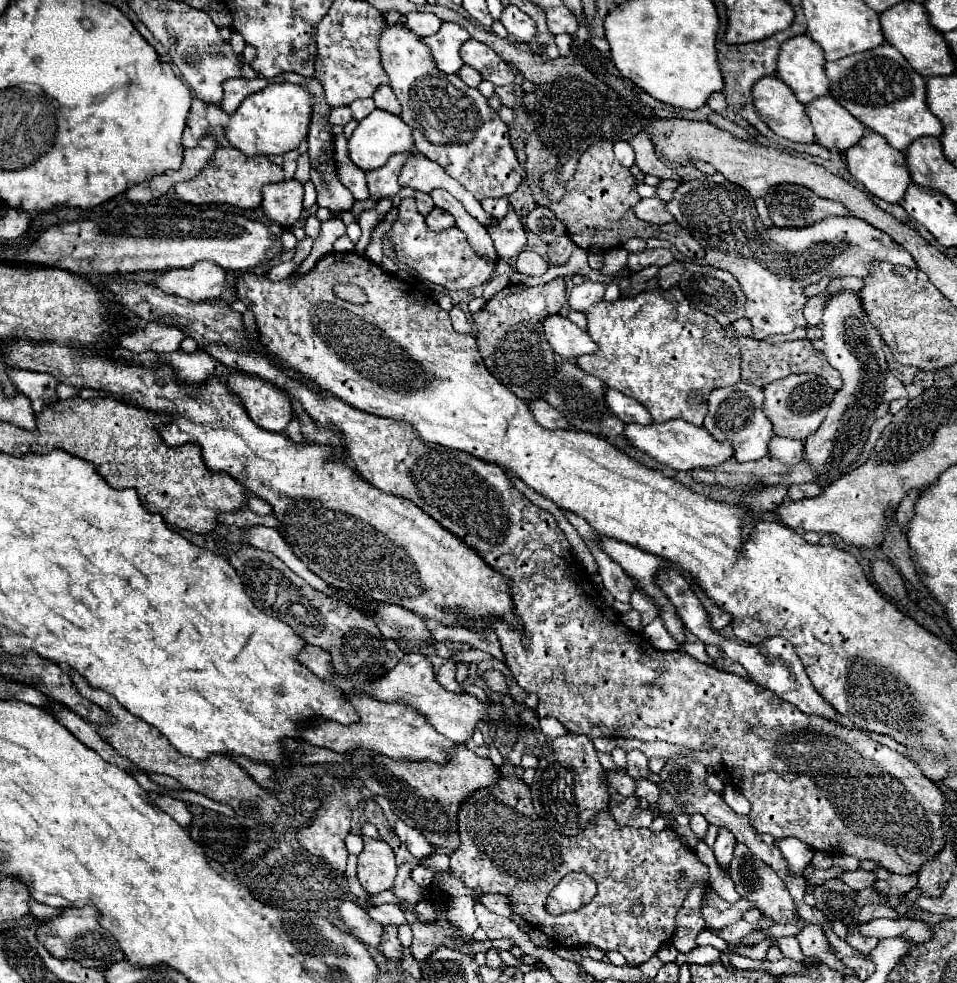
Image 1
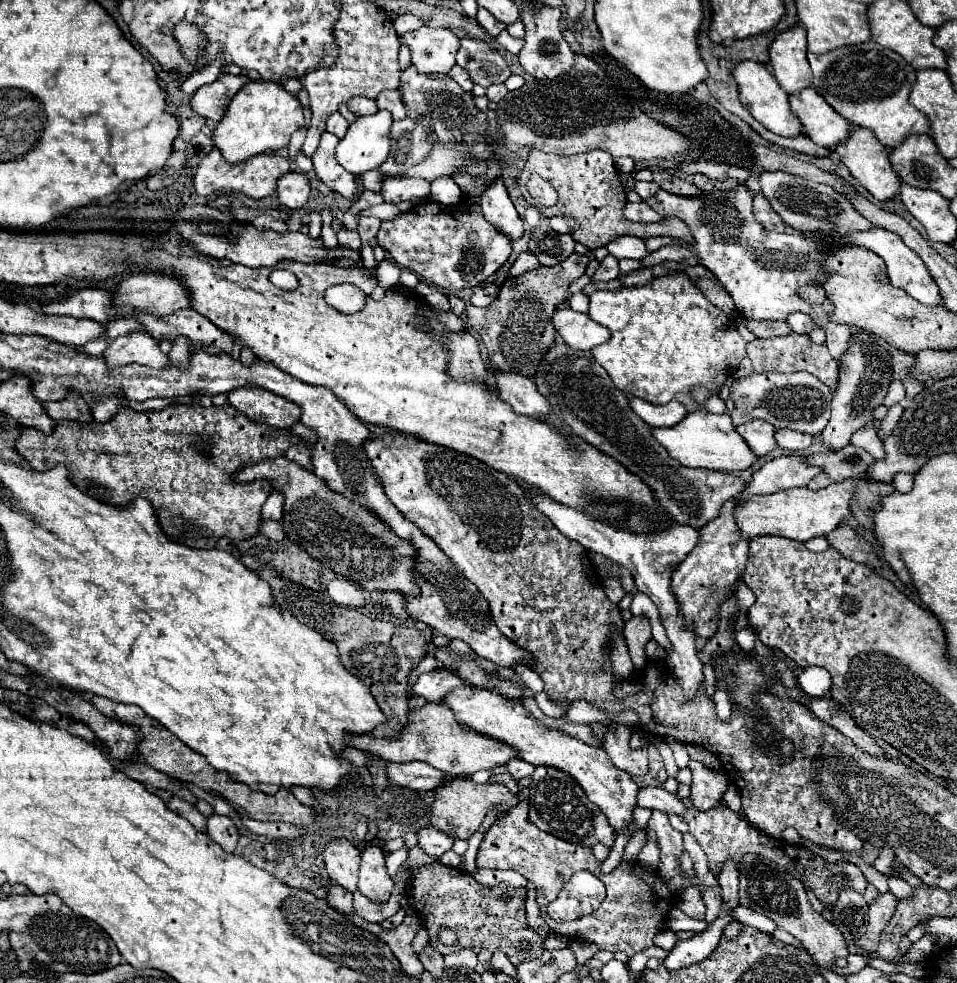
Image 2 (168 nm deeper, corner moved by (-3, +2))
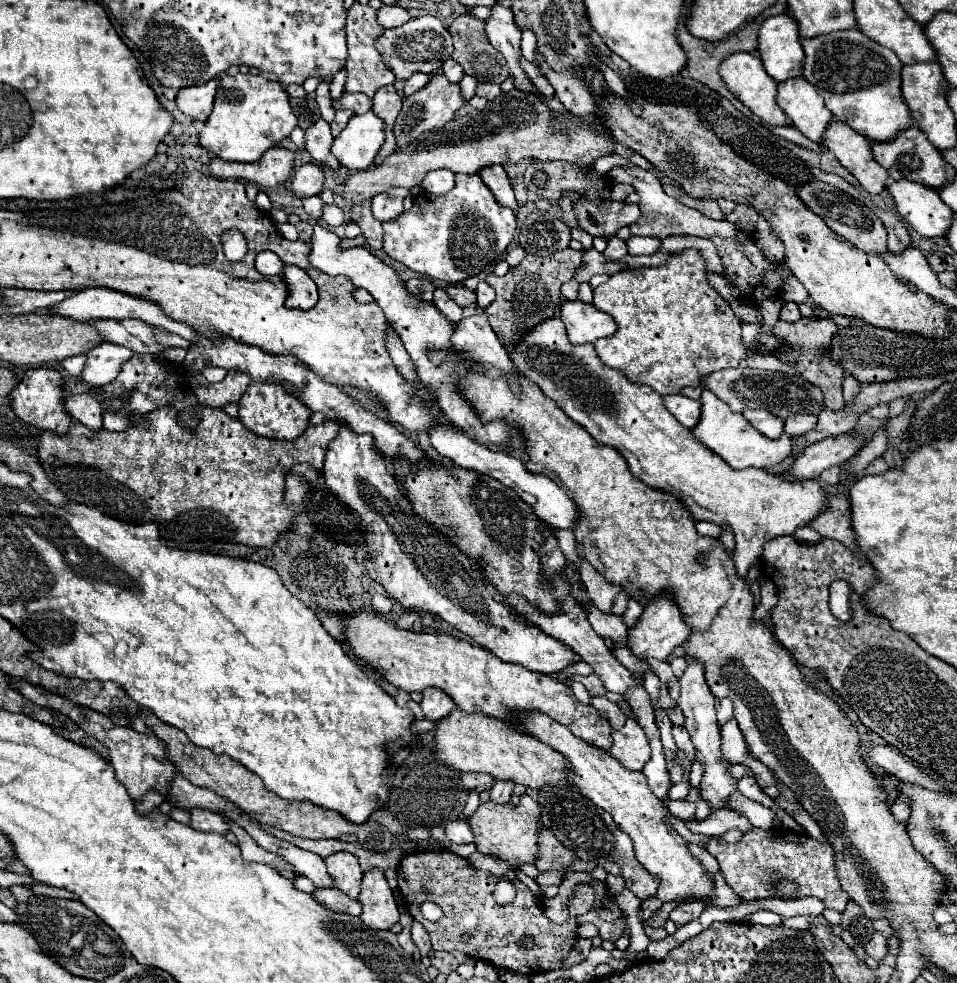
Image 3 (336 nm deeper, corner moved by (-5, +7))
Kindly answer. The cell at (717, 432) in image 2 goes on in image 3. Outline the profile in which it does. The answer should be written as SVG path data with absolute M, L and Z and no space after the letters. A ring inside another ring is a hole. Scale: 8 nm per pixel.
M703 390L701 394L701 418L691 432L703 446L721 456L731 468L771 468L791 454L791 436L781 434L779 440L771 440L759 434L743 416L733 414L731 408L727 408L727 404L723 404L723 400L709 390Z

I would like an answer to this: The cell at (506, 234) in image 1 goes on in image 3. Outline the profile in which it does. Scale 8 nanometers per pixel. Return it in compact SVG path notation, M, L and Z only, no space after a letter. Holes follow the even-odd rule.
M495 164L495 166L489 166L489 168L483 168L479 172L481 180L485 182L485 186L493 192L495 200L505 206L505 208L511 208L513 212L517 212L517 202L515 202L515 196L513 196L513 190L511 190L511 184L509 184L509 178L503 170L503 166Z

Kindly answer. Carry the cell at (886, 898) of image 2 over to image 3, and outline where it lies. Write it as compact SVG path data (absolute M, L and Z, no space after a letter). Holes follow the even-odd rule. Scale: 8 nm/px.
M875 930L867 944L857 945L853 950L860 960L864 960L865 956L869 955L875 962L879 962L885 956L885 946L887 946L887 938Z

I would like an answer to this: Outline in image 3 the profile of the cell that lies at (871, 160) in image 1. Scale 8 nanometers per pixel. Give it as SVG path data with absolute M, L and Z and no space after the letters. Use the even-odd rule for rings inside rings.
M833 120L825 132L823 144L837 156L837 160L859 180L869 194L881 194L887 182L887 168L879 168L871 156L871 144L859 136L851 126Z

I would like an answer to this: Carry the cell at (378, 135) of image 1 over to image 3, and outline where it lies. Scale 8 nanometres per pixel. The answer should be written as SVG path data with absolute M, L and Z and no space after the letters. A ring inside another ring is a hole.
M367 112L361 116L353 116L345 130L335 138L331 152L341 162L341 166L349 170L365 170L373 164L379 148L385 142L383 120L375 116L375 112Z

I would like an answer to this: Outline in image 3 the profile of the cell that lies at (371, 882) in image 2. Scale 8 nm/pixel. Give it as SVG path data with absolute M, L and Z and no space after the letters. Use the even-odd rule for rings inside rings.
M369 868L367 872L363 872L359 900L363 904L361 920L369 928L389 930L395 922L399 922L399 908L383 870Z

